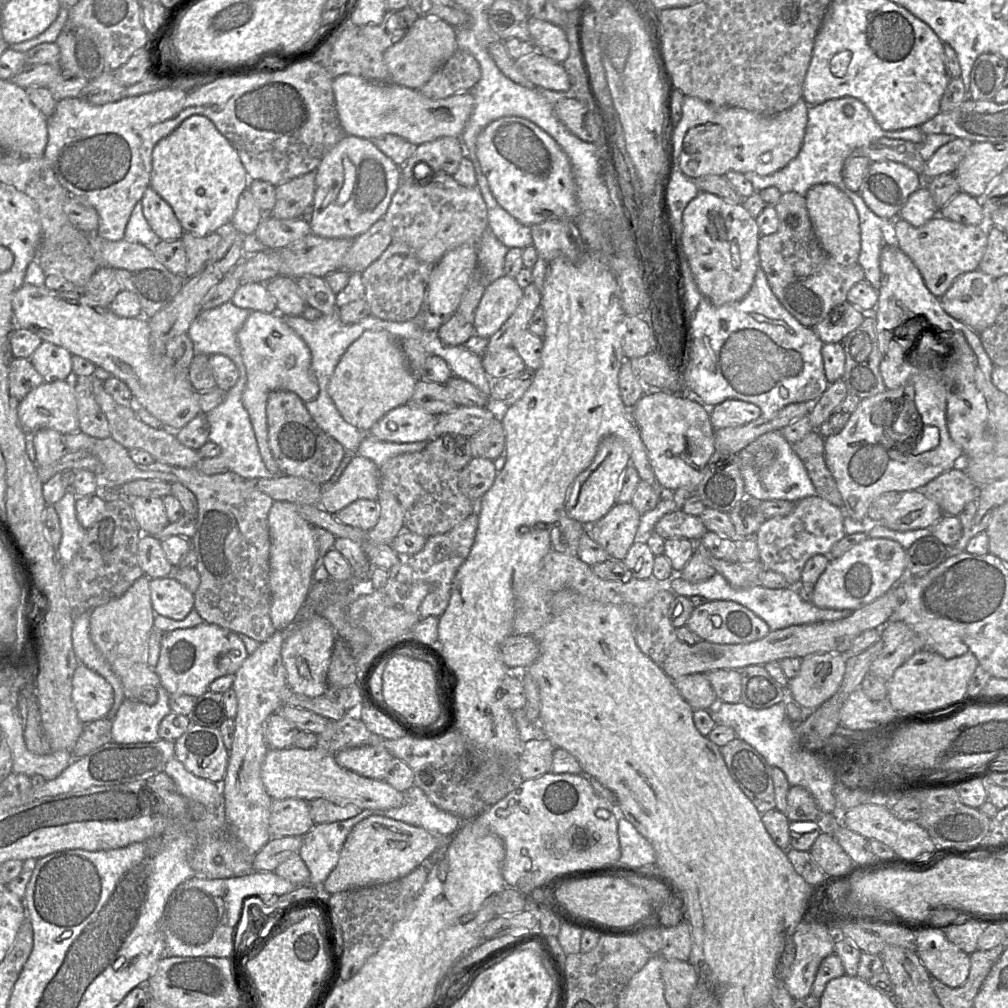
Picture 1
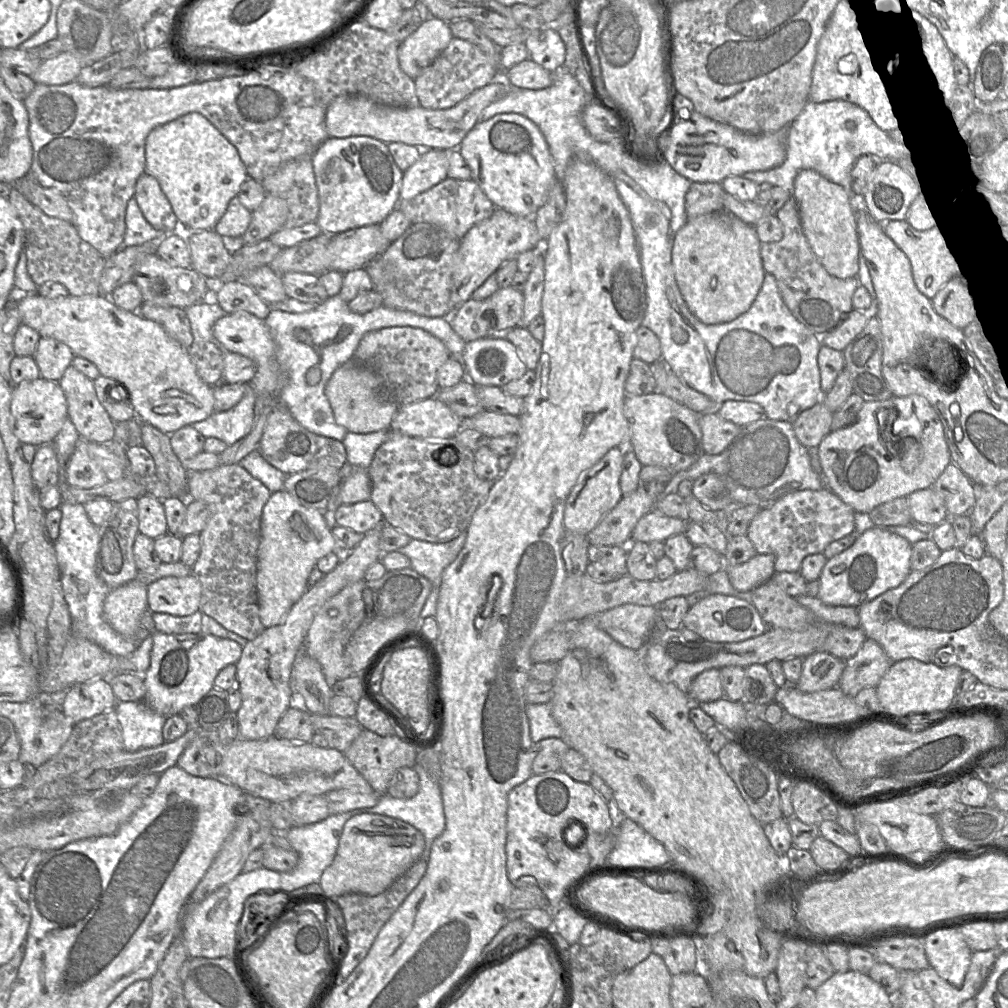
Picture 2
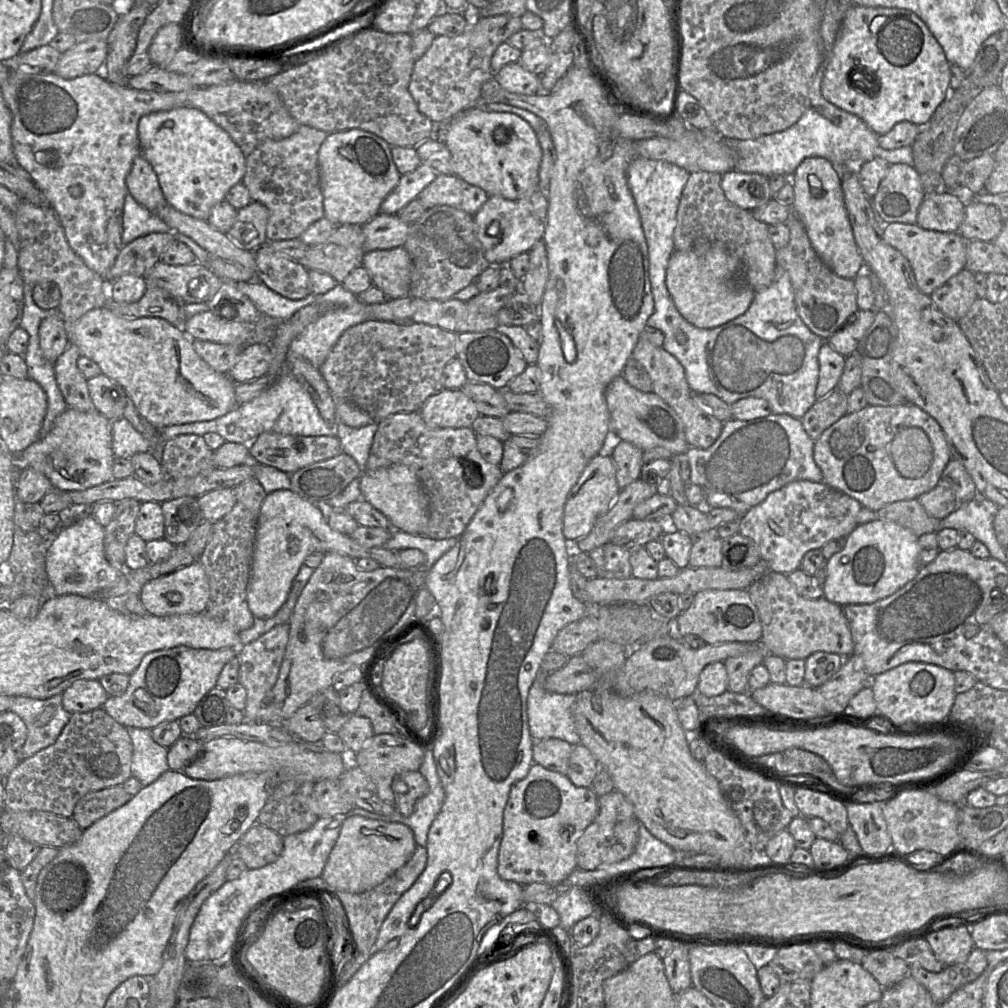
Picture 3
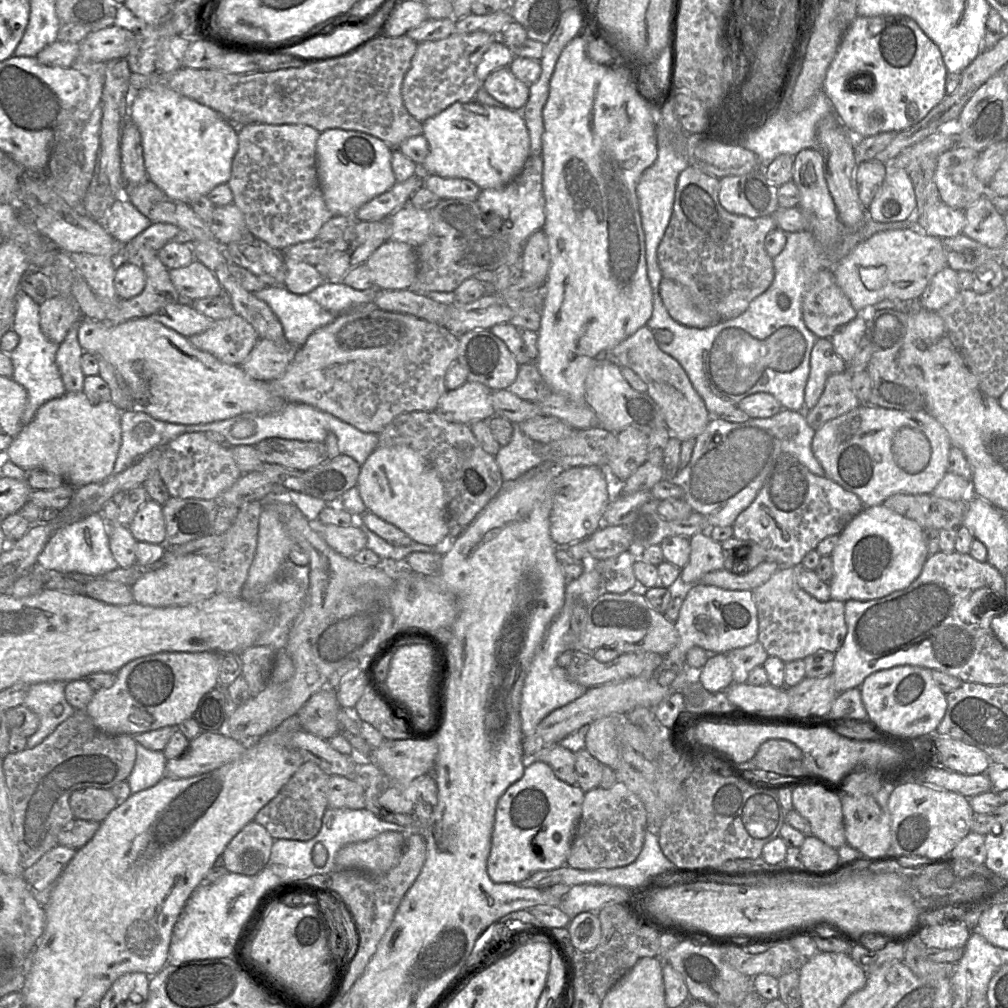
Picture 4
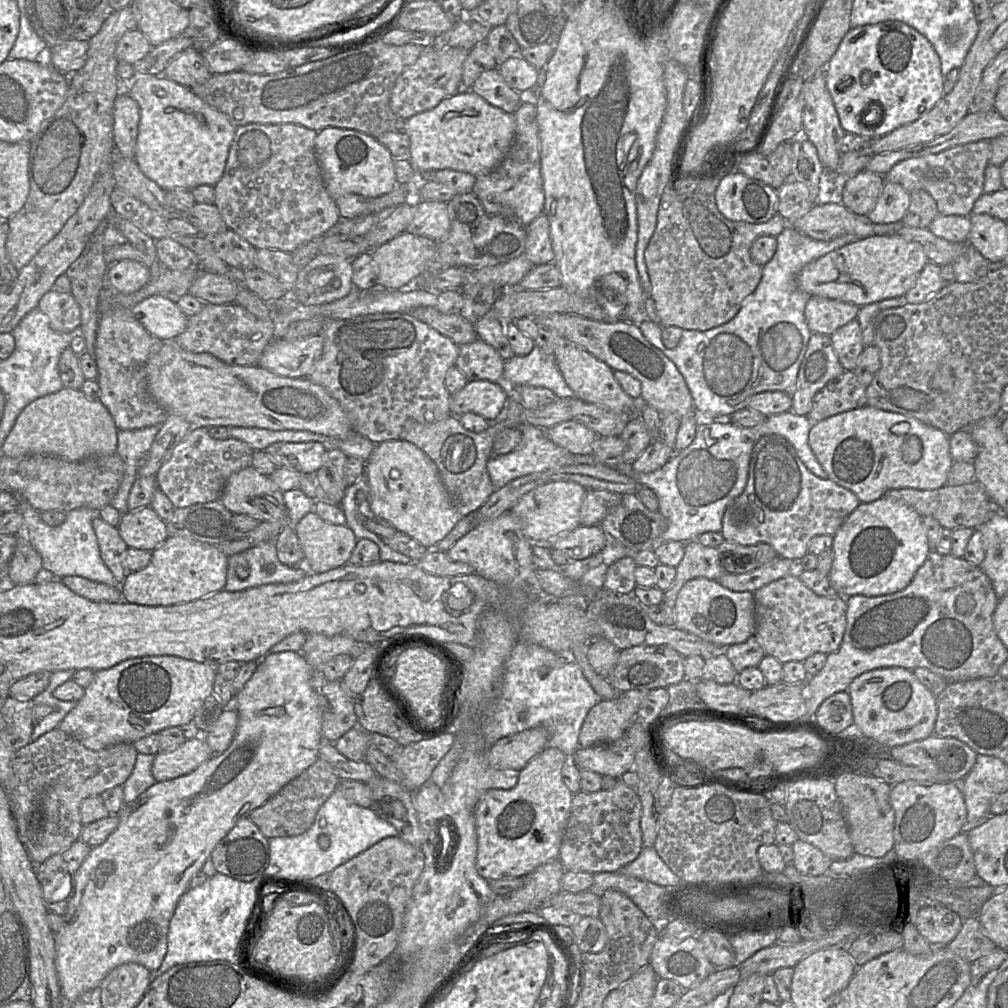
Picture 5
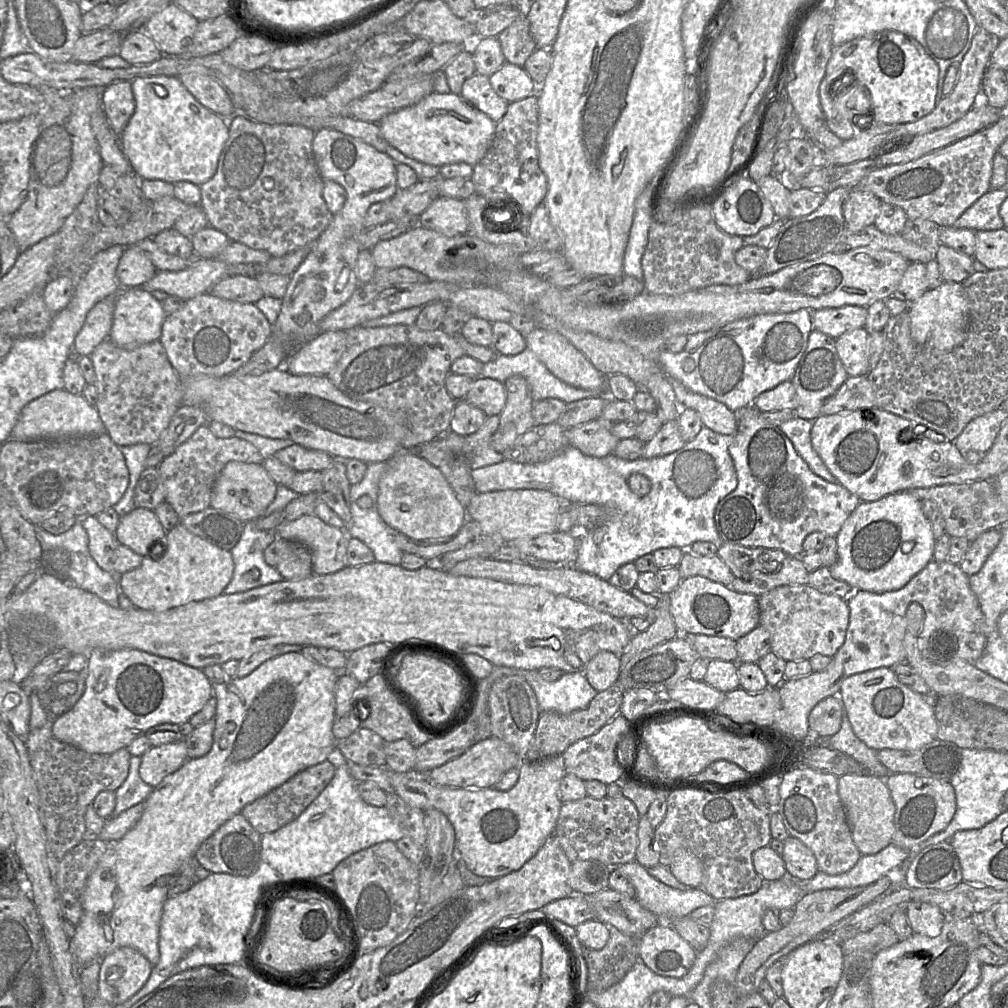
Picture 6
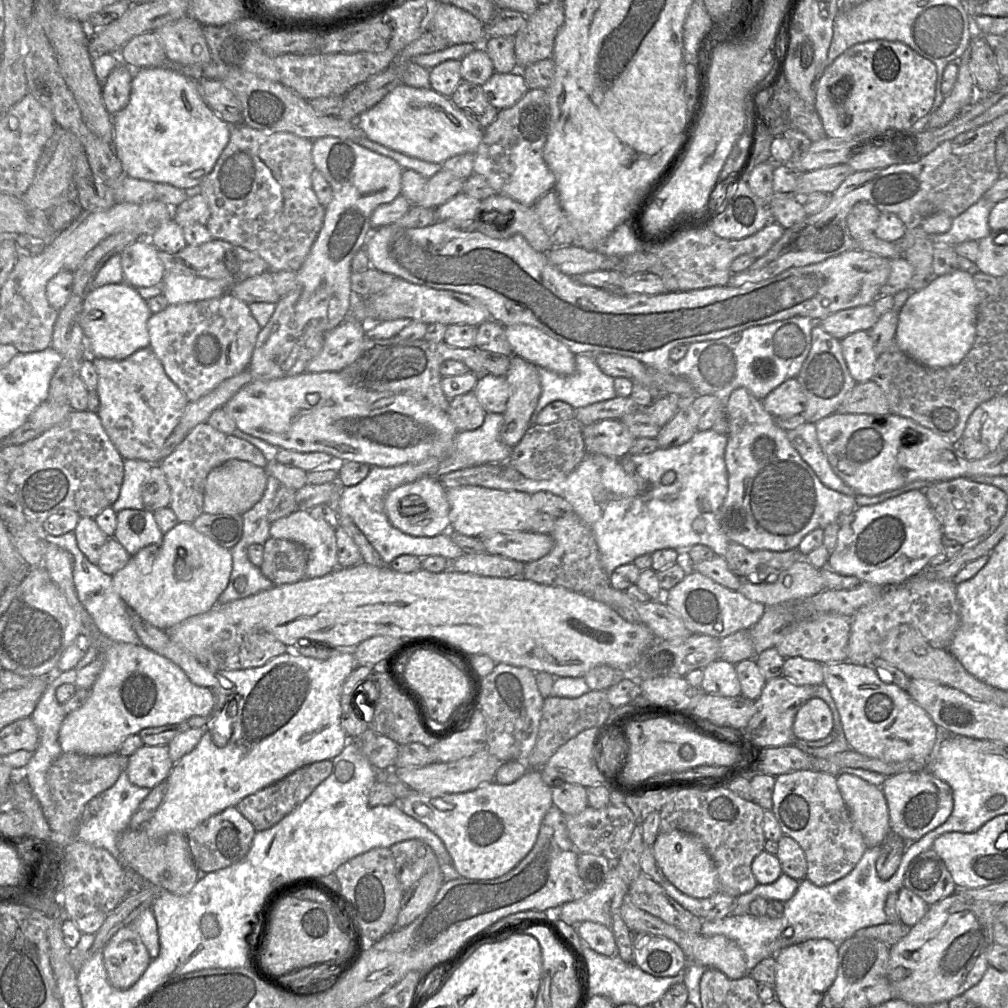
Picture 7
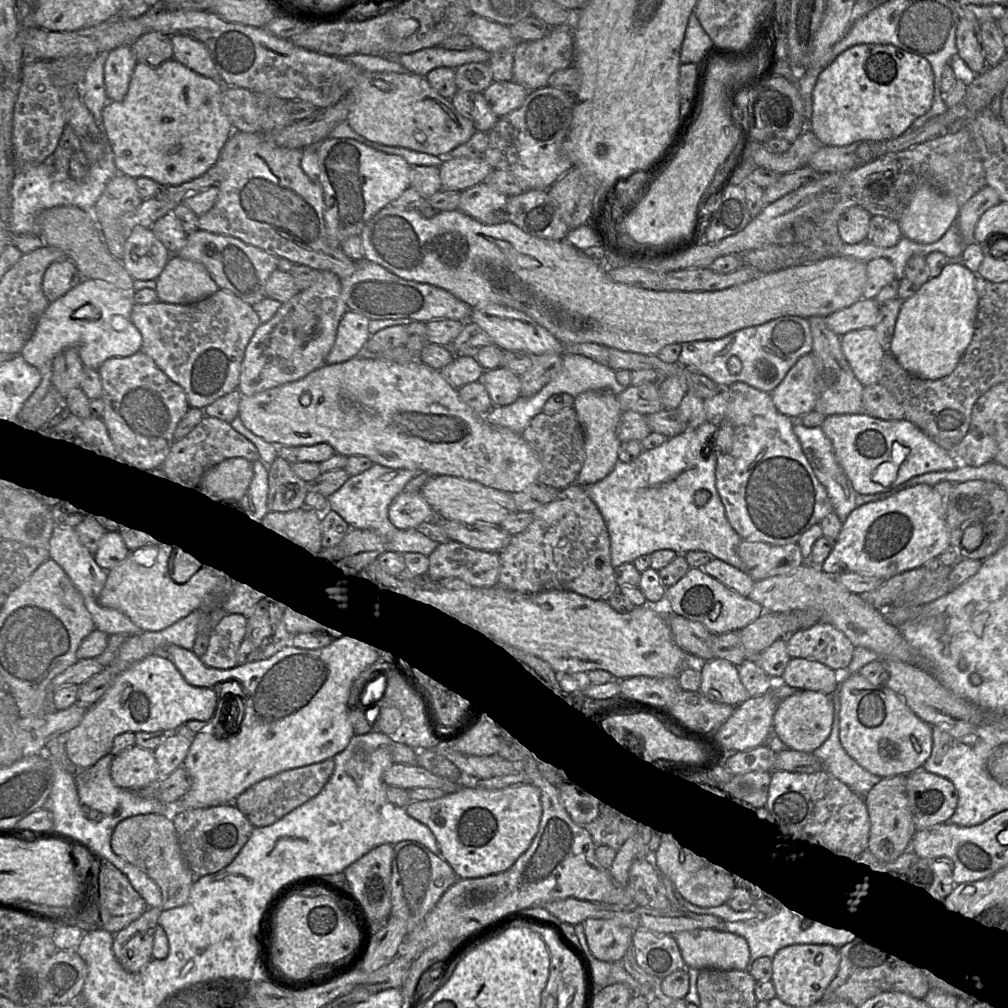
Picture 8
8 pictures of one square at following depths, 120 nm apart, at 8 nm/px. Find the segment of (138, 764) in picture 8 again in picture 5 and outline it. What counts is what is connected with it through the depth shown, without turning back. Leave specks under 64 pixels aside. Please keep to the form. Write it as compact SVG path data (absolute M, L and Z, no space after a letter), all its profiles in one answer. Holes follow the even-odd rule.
M203 735L186 741L173 751L159 751L152 764L157 782L171 780L194 771L213 756Z

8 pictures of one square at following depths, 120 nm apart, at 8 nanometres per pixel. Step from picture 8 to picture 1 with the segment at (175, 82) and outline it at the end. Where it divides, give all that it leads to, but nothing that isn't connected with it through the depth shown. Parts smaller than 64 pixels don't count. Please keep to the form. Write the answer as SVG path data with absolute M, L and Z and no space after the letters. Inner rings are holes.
M192 115L152 151L150 187L173 209L185 232L204 237L230 225L249 176L234 146L203 115Z

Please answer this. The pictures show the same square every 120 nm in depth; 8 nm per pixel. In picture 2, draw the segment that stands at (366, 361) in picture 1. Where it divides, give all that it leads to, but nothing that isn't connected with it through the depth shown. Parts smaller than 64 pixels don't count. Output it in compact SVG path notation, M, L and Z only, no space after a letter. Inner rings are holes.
M352 362L343 364L335 370L326 384L325 394L336 423L346 428L348 432L356 434L388 431L400 407L396 402L382 398L380 380L371 370Z

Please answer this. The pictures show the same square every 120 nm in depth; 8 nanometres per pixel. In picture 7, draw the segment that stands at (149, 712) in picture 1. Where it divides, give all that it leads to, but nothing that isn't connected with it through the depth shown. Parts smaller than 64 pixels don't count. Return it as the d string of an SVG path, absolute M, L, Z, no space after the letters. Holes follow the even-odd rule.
M117 753L117 755L119 757L119 763L120 763L119 777L112 787L110 787L109 789L107 789L99 794L99 796L102 799L102 807L96 815L90 817L85 822L82 822L82 824L80 825L80 827L78 829L78 832L76 835L76 840L91 844L95 847L100 847L100 848L104 848L104 849L108 850L123 867L128 867L130 870L134 871L132 868L130 868L129 866L127 866L125 864L125 861L124 861L123 857L121 856L121 853L118 850L117 842L118 842L118 838L119 838L120 834L123 831L125 831L127 828L129 828L129 822L130 822L132 815L137 810L137 808L139 807L139 805L143 801L143 799L145 797L147 797L147 795L151 792L152 789L145 788L145 787L138 787L138 786L132 784L129 781L129 778L127 775L127 766L128 766L128 757L129 756L119 755L118 753Z

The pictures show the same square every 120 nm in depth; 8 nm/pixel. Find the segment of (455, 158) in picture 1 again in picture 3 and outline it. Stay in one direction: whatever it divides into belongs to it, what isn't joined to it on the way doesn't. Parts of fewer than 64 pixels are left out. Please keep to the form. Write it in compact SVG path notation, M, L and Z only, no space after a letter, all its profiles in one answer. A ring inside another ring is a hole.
M421 163L413 172L401 175L397 186L388 194L380 206L380 213L397 214L421 191L435 180L437 173L433 168Z

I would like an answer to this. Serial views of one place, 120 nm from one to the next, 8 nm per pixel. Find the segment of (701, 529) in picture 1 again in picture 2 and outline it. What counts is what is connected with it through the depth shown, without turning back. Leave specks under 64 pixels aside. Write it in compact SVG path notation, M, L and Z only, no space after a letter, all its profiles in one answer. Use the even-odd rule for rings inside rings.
M654 509L639 519L633 529L631 540L650 543L666 541L676 534L685 533L689 520L670 517Z

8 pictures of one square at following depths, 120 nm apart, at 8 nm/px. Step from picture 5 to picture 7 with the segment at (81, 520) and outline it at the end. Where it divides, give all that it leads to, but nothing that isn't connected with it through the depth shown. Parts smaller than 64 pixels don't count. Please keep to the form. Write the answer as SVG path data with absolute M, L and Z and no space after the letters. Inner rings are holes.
M42 530L42 541L58 546L73 556L73 582L77 596L104 637L120 643L139 645L140 640L131 626L129 608L115 591L112 576L91 563L78 547L74 531L55 536Z

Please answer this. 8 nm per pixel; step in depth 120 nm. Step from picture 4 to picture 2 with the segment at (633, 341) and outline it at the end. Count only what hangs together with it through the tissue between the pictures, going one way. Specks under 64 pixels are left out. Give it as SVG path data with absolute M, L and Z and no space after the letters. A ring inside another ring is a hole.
M699 413L702 445L705 453L723 452L738 435L741 426L723 419L718 413Z

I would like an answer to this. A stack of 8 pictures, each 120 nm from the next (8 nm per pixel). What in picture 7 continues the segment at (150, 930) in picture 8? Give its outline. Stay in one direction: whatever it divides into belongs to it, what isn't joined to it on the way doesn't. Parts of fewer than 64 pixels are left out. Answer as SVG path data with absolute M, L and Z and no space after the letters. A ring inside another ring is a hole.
M131 925L120 928L103 948L109 983L116 989L132 987L146 971L151 957L140 935Z

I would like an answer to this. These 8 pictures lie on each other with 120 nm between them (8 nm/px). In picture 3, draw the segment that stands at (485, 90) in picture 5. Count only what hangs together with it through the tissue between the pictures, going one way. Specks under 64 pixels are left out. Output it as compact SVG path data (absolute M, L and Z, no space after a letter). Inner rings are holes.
M519 61L503 66L494 74L493 79L511 93L533 95L542 92L540 77L525 69Z

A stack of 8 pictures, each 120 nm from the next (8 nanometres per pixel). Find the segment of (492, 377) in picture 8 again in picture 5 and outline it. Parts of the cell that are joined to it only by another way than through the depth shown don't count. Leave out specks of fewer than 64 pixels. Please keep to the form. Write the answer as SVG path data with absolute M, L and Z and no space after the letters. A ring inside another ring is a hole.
M469 381L464 388L451 395L451 414L475 413L493 423L502 416L510 395L510 389L503 383Z

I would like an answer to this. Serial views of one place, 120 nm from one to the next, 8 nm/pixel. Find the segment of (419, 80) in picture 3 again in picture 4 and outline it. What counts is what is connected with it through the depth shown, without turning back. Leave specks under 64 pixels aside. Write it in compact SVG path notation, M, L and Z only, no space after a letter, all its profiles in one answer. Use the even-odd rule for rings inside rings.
M484 31L468 34L454 32L442 40L419 43L401 86L403 103L408 112L419 122L424 122L455 102L468 103L475 100L481 87L476 77L476 68L484 53L498 39L498 35Z

